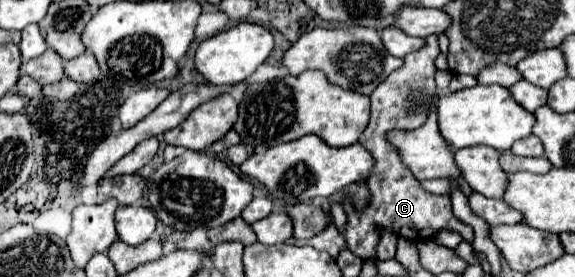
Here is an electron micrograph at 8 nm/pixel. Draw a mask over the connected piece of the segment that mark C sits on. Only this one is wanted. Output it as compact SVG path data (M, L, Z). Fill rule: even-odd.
M430 35L426 37L426 45L420 51L414 51L404 57L402 69L394 71L386 81L382 81L374 93L370 95L372 99L372 115L366 131L358 139L376 159L374 171L368 177L368 191L370 199L364 209L356 209L354 201L350 197L344 197L342 207L346 211L348 223L346 229L342 231L342 237L346 239L348 249L358 255L360 259L374 259L376 257L376 247L380 239L380 231L392 231L398 233L404 239L432 239L436 231L448 229L460 233L466 241L474 241L474 231L470 225L462 223L460 219L454 217L450 197L428 193L420 187L420 183L410 175L410 169L402 163L396 147L386 139L390 131L410 131L416 127L422 127L426 123L426 117L430 113L432 101L436 99L436 57L440 53L438 47L438 37ZM418 233L418 235L410 235Z

